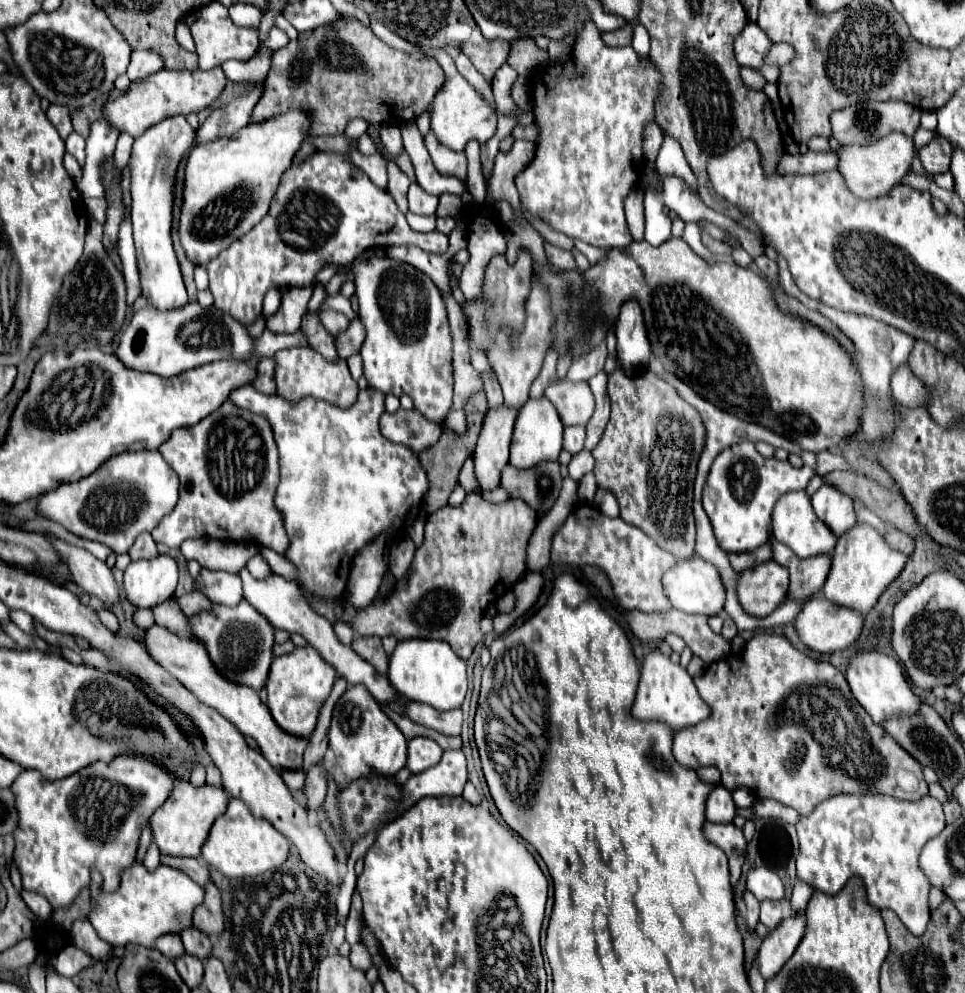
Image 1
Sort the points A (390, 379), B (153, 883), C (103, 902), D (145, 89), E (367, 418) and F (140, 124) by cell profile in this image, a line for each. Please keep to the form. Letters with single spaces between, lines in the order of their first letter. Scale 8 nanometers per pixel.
A
B C
D F
E

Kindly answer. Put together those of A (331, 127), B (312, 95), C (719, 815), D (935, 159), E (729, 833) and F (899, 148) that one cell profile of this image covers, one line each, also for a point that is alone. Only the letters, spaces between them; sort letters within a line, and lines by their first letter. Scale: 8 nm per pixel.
A B
C
D
E
F

